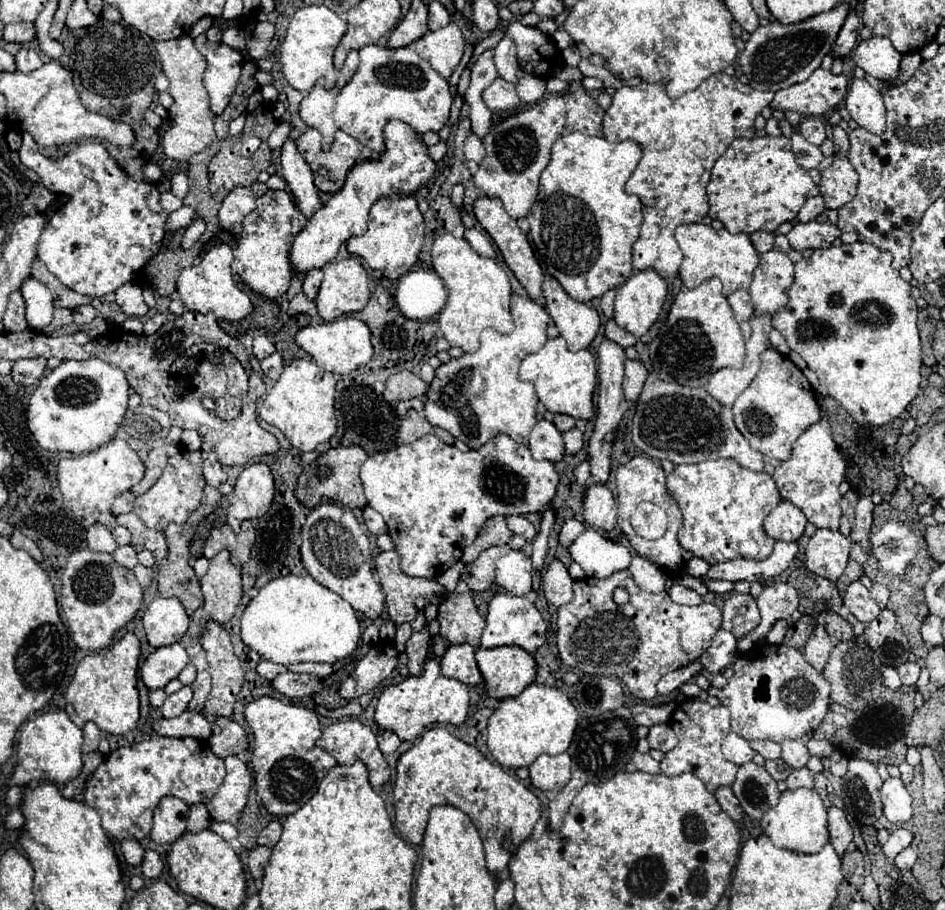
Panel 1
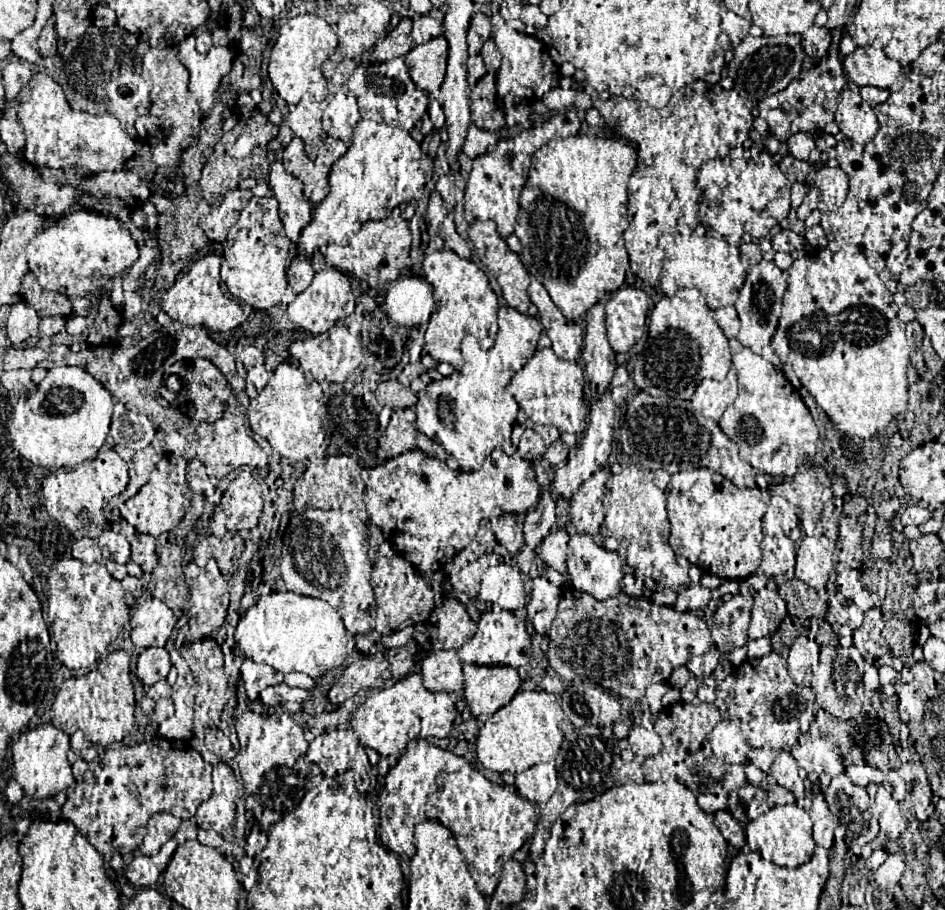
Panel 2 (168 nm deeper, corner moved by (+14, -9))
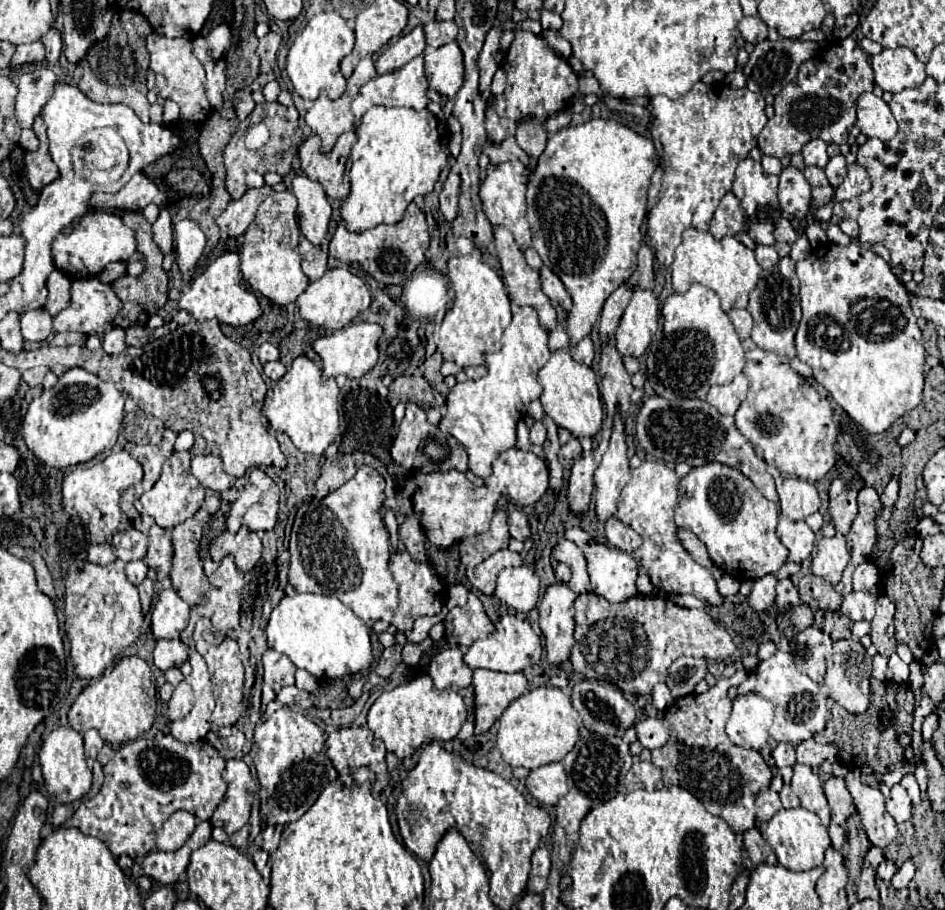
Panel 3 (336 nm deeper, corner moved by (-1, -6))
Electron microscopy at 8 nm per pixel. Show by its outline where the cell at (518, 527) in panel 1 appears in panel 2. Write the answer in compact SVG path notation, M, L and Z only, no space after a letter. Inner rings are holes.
M494 516L490 520L490 528L496 536L496 540L510 552L516 554L524 546L522 538L522 526L512 516Z

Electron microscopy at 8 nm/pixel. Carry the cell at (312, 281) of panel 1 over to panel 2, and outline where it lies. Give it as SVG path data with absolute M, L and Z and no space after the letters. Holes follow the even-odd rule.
M294 256L292 262L290 262L290 266L288 266L288 286L294 292L302 292L304 288L310 286L312 278L314 278L314 270L308 264L308 258Z

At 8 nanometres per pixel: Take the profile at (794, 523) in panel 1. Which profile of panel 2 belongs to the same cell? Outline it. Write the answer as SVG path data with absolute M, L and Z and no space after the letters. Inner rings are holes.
M772 494L768 510L764 514L764 532L768 536L788 536L798 526L796 508L782 496Z

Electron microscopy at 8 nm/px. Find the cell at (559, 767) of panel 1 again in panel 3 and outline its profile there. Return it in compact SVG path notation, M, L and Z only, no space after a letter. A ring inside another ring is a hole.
M547 763L527 777L529 793L543 805L557 805L567 795L567 775L561 763Z

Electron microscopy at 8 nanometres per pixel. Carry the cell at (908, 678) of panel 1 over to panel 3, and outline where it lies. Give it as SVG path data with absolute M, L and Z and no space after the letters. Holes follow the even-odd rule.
M897 653L889 657L887 679L889 679L889 681L895 681L895 683L907 683L907 681L909 681L909 665L903 663Z

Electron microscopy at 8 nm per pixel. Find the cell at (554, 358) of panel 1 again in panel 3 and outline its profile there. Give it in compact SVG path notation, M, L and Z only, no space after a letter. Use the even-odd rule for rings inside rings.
M559 349L551 353L551 359L541 367L537 375L543 393L539 397L545 415L549 415L559 427L571 431L577 439L579 437L593 437L603 423L603 403L597 389L597 377L591 367L577 363L567 349Z

